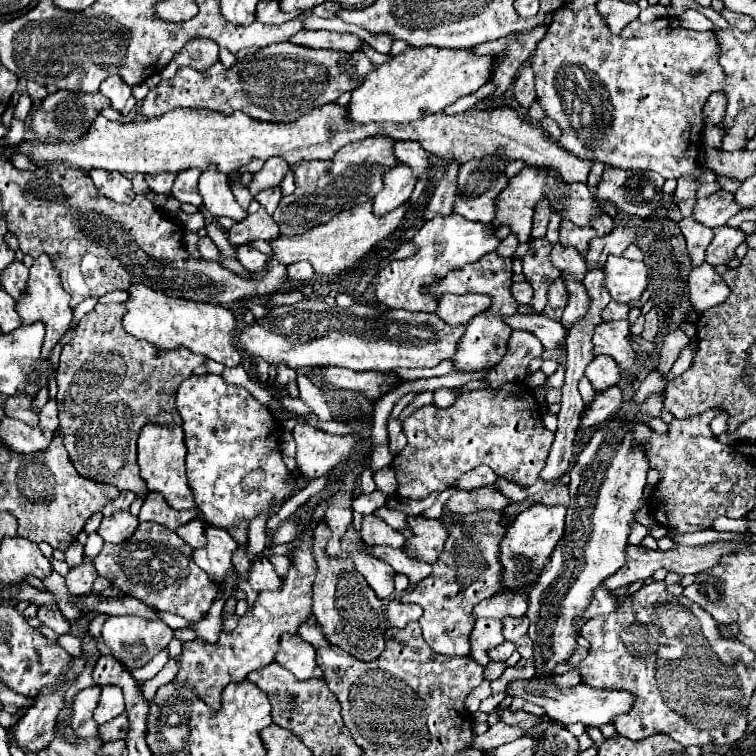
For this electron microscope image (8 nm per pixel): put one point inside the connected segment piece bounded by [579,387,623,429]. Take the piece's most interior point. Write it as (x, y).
(605, 403)

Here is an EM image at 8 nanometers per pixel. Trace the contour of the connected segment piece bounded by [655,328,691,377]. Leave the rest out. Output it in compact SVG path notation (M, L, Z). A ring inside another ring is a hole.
M681 329L672 331L665 337L661 353L659 353L659 361L655 365L655 371L659 371L663 377L667 377L671 373L671 367L678 358L684 347L689 345L691 339Z

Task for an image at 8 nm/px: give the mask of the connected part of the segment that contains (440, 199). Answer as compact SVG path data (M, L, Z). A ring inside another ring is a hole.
M457 163L447 165L447 169L445 169L447 175L443 175L443 181L437 185L437 189L433 191L429 203L423 211L425 221L429 221L431 217L437 217L437 215L451 213L451 205L457 199L457 171L459 171Z

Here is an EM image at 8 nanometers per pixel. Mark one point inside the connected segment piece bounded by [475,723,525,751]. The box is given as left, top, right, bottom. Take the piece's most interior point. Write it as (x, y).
(499, 734)

